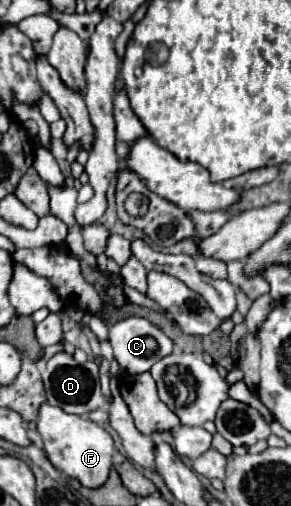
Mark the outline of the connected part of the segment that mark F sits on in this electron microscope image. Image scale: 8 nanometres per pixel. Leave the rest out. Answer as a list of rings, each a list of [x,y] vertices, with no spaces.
[[[45,402],[39,408],[37,432],[43,438],[43,450],[49,458],[49,462],[57,470],[61,470],[67,476],[79,480],[85,488],[103,486],[103,482],[107,480],[107,474],[111,470],[111,456],[115,452],[113,438],[105,428],[91,422],[89,418],[67,414],[63,410],[59,410],[57,406],[51,406],[51,404]]]

